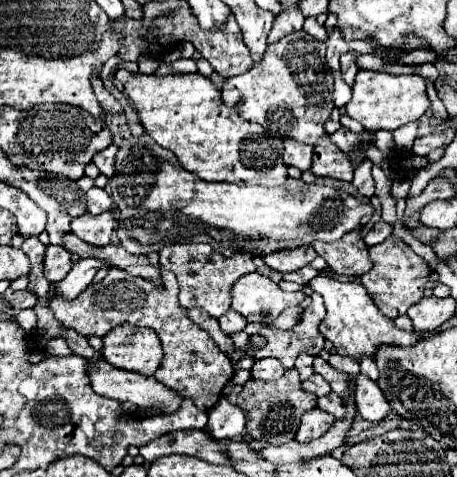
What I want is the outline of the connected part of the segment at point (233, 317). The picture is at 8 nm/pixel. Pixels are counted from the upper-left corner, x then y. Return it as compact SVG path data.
M229 310L227 314L223 314L219 318L219 324L221 324L221 328L223 328L225 334L231 334L231 332L241 332L245 328L247 320L243 316L239 316L235 310Z

